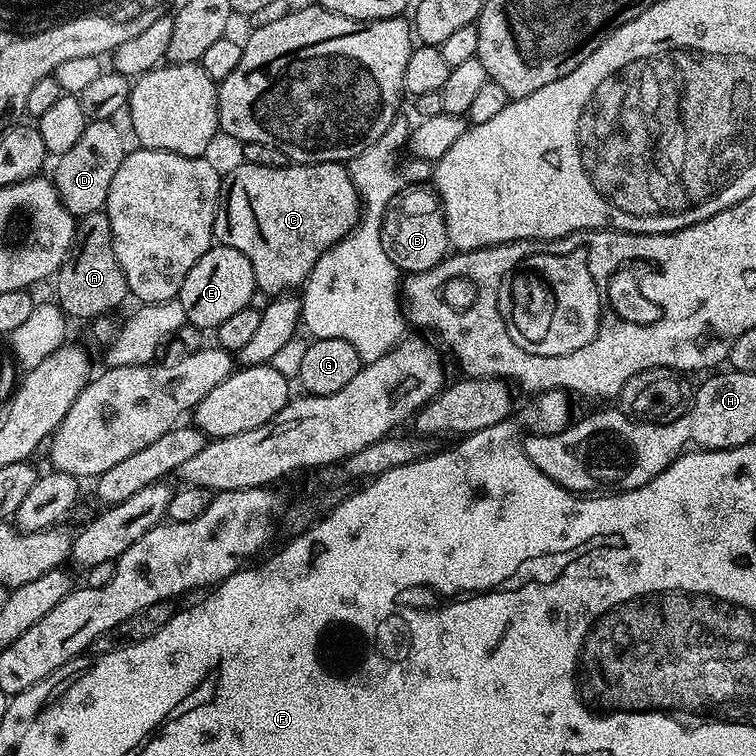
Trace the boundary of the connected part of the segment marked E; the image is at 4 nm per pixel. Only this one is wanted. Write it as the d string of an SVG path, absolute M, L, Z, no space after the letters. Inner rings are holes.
M217 243L206 254L202 254L190 274L186 274L186 282L182 282L178 299L185 321L193 329L214 330L222 322L226 322L226 318L238 314L238 310L249 307L253 303L252 295L257 295L257 292L250 258L246 258L246 254L234 250L229 244Z

